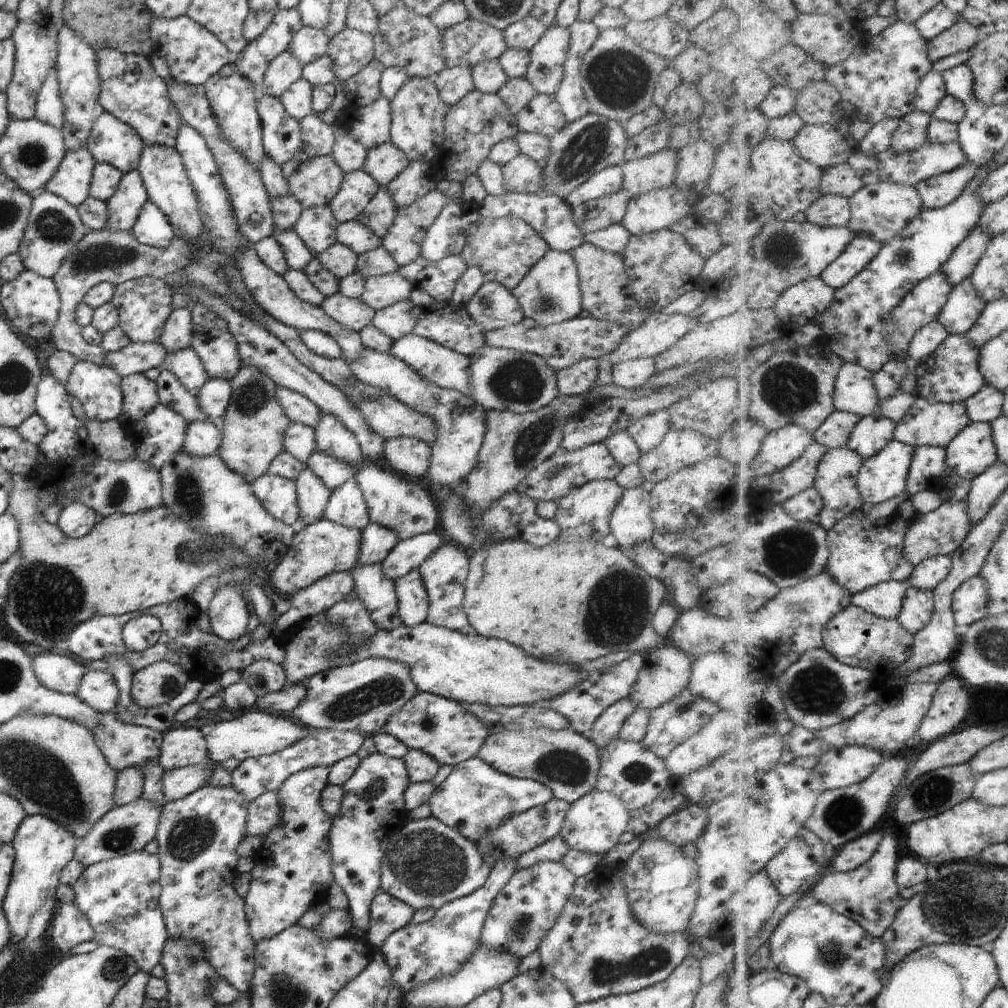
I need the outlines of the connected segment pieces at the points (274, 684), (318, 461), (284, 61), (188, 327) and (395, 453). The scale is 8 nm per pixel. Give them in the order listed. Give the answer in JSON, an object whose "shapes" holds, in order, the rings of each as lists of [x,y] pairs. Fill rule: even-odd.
{"shapes":[[[[255,661],[242,671],[242,681],[250,685],[257,698],[268,693],[277,693],[288,686],[282,665],[270,661]]],[[[316,452],[307,460],[307,467],[326,485],[331,492],[341,484],[355,478],[355,468],[338,459]]],[[[292,51],[281,52],[265,72],[264,82],[258,87],[258,94],[279,97],[294,82],[302,78],[303,64],[293,55]]],[[[173,309],[164,325],[160,342],[168,353],[175,353],[191,347],[193,326],[191,309]]],[[[396,437],[384,443],[386,464],[401,476],[422,481],[429,469],[431,448],[412,437]]]]}

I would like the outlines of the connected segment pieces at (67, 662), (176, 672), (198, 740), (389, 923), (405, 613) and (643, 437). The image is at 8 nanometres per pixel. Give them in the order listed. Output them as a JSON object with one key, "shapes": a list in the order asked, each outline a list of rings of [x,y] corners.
{"shapes":[[[[40,651],[32,659],[32,666],[42,686],[63,695],[76,695],[80,681],[88,670],[85,664],[50,651]]],[[[168,661],[152,663],[133,674],[130,696],[142,708],[159,707],[180,694],[189,680],[178,665]]],[[[195,723],[176,725],[164,733],[159,756],[163,770],[204,765],[208,760],[205,738]]],[[[380,890],[372,899],[367,932],[370,944],[381,947],[385,938],[411,922],[414,909]]],[[[418,569],[394,581],[398,612],[404,625],[414,625],[426,621],[428,595]]],[[[654,411],[640,417],[628,428],[628,434],[634,439],[642,453],[650,452],[670,432],[671,422],[666,411]]]]}

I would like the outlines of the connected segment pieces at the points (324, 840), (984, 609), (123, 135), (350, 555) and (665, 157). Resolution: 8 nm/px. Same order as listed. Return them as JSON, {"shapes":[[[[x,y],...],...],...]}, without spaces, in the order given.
{"shapes":[[[[325,766],[303,770],[287,778],[276,791],[281,808],[280,822],[263,836],[261,848],[255,859],[257,867],[251,870],[250,887],[243,898],[245,915],[255,946],[262,939],[272,938],[286,928],[296,925],[310,908],[321,906],[327,900],[330,884],[335,881],[329,845],[332,817],[324,812],[320,804],[322,789],[328,784],[328,773],[329,768]]],[[[982,575],[966,581],[954,597],[957,624],[980,622],[989,616],[989,584]]],[[[103,111],[94,121],[85,147],[96,163],[111,164],[126,174],[139,167],[145,144],[129,124]]],[[[322,518],[293,534],[292,544],[270,573],[268,584],[280,594],[292,596],[326,575],[350,571],[358,560],[360,539],[361,531]]],[[[666,148],[641,159],[622,164],[623,188],[633,199],[653,190],[674,184],[678,155],[675,148]]]]}

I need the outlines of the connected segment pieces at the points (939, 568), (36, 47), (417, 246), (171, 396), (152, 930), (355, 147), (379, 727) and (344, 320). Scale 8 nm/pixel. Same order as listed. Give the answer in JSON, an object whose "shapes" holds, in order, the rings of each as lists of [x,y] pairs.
{"shapes":[[[[951,555],[929,558],[915,568],[908,582],[911,586],[935,591],[953,572],[953,564]]],[[[17,21],[11,39],[15,46],[13,77],[6,89],[7,109],[11,119],[30,120],[35,118],[35,102],[47,74],[55,68],[57,61],[57,34],[59,26],[48,21]]],[[[436,188],[410,206],[397,209],[397,217],[381,244],[399,268],[421,256],[421,244],[428,227],[438,218],[444,205],[454,199]]],[[[161,369],[155,383],[160,405],[174,409],[188,423],[208,418],[207,414],[200,408],[195,394],[184,388],[180,380],[169,370]]],[[[144,850],[131,852],[125,855],[106,859],[85,867],[80,878],[71,886],[75,892],[75,905],[89,918],[93,926],[95,937],[92,941],[100,946],[120,949],[137,964],[138,970],[149,974],[160,962],[165,940],[169,937],[159,904],[161,893],[160,861],[156,853],[147,853]]],[[[334,126],[335,143],[331,157],[342,169],[343,173],[356,172],[363,168],[367,155],[367,148],[353,139],[349,132],[340,126]]],[[[366,657],[348,665],[332,667],[304,679],[303,684],[307,690],[304,700],[286,715],[310,729],[356,731],[364,736],[382,732],[388,719],[419,692],[406,663],[382,657]]],[[[340,292],[325,297],[320,307],[330,318],[358,334],[365,326],[372,324],[375,315],[375,310],[362,300],[345,297]]]]}

